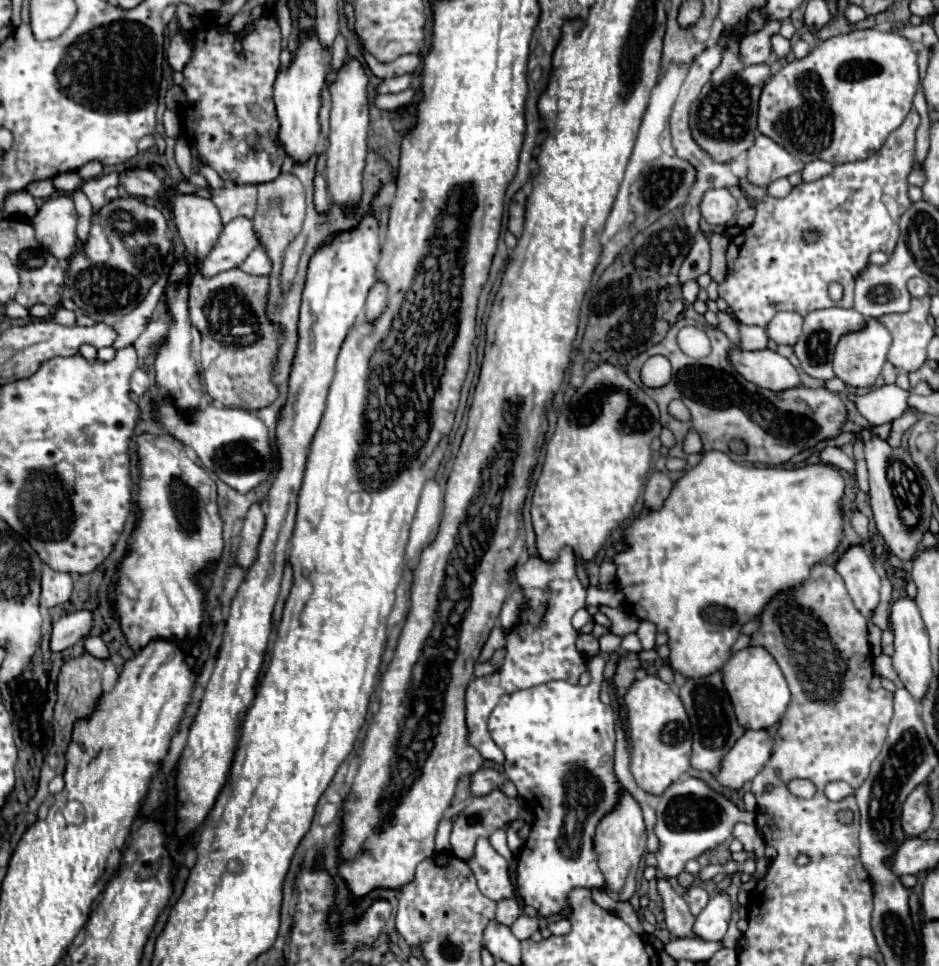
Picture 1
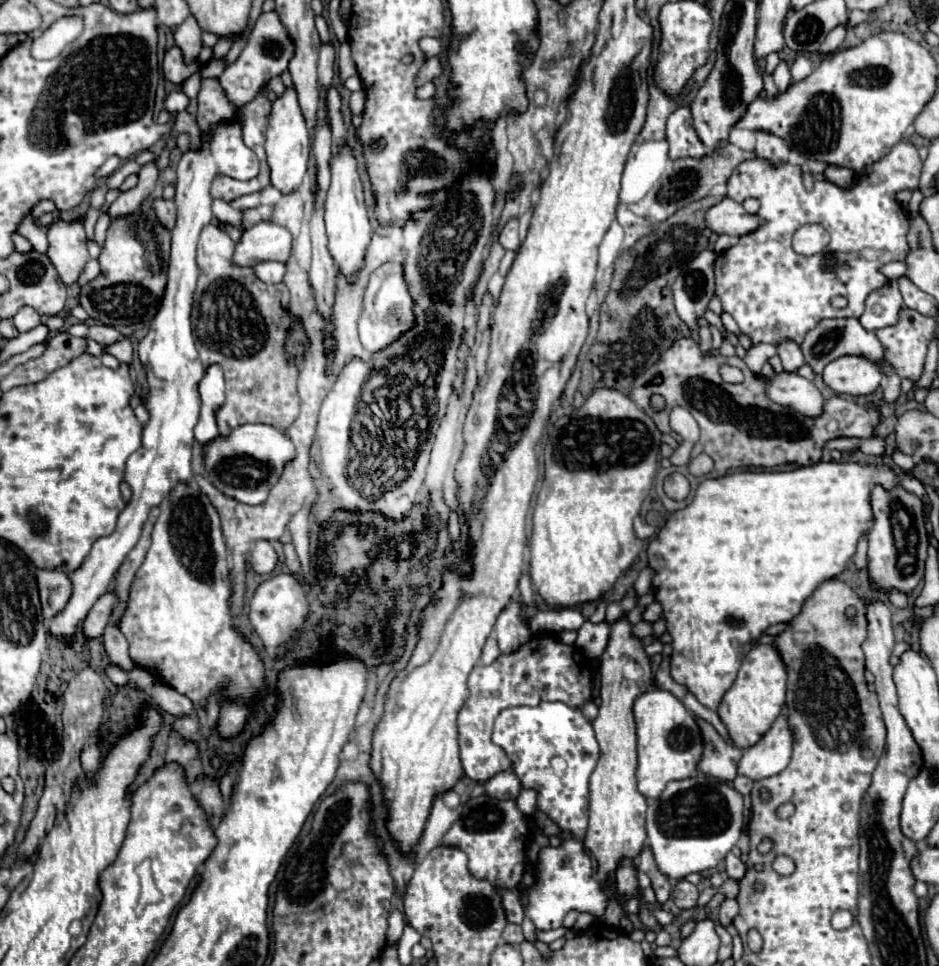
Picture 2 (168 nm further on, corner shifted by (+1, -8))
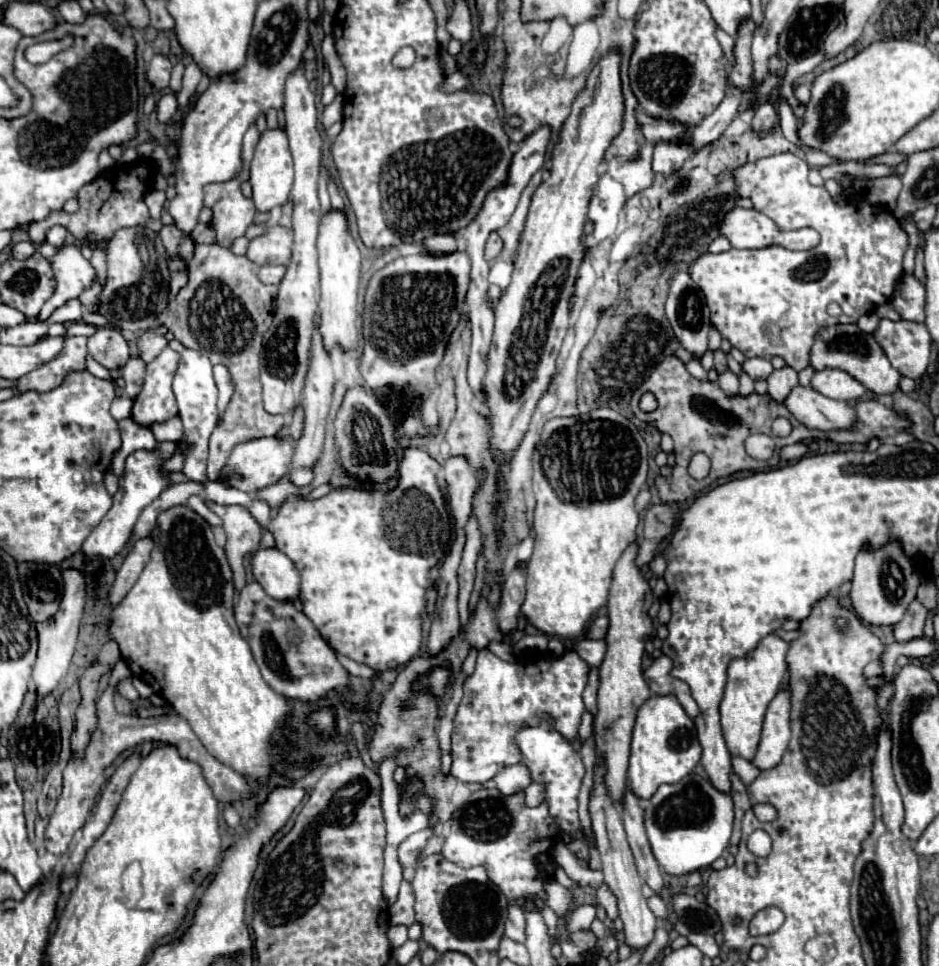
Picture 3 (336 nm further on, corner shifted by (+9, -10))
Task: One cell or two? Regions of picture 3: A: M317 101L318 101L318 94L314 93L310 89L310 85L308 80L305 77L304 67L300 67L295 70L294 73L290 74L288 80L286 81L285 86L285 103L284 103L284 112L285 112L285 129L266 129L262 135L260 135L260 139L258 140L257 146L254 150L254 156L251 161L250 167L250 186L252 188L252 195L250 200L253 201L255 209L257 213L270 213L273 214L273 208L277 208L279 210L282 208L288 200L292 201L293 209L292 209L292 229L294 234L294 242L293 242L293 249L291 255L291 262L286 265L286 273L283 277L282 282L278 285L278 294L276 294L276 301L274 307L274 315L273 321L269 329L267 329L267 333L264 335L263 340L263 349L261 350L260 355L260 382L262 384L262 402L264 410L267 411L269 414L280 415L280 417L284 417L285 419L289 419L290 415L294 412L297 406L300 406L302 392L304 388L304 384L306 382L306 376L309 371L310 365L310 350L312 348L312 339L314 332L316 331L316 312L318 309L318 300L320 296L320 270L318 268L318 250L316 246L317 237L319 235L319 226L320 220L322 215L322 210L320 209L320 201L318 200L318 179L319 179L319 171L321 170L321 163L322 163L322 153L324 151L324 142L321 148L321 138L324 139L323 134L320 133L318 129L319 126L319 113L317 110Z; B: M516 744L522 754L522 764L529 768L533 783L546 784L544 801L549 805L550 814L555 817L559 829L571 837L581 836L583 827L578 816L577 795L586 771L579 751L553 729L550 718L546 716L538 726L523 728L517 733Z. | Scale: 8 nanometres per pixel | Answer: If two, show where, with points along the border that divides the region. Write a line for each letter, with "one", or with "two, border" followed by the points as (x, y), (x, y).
A: two, border (284, 129), (293, 164), (293, 180), (289, 199)
B: one

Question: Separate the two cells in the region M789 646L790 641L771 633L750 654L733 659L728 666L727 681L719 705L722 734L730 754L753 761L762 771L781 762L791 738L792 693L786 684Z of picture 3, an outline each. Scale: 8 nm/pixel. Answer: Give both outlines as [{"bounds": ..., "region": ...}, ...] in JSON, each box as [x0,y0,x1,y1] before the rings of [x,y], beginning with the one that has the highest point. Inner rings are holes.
[{"bounds":[719,633,790,761],"region":[[[771,633],[765,636],[750,654],[730,662],[719,713],[722,734],[732,757],[740,756],[752,761],[757,753],[769,702],[787,682],[786,656],[789,646],[790,641],[785,641],[778,634]]]},{"bounds":[753,684,791,770],"region":[[[784,684],[769,702],[765,712],[762,734],[753,764],[760,770],[769,770],[781,762],[788,750],[791,738],[791,698],[790,686]]]}]

